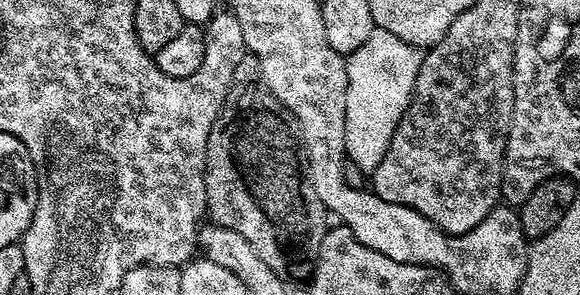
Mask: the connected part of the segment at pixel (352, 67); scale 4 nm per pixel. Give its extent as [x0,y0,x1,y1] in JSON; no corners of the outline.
[344,28,424,173]

